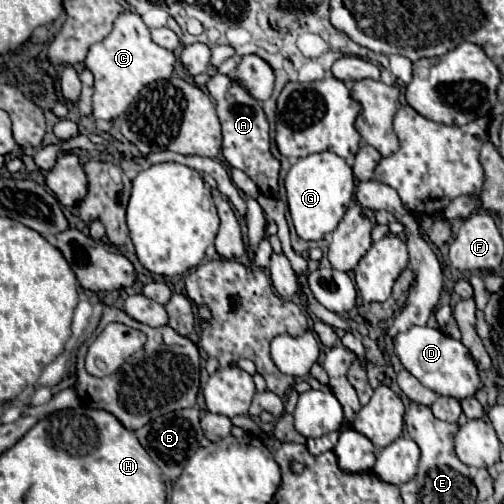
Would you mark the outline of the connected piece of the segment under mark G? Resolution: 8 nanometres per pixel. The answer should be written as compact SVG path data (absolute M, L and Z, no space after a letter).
M317 152L309 154L305 158L299 158L287 178L285 178L285 188L287 188L287 200L289 200L289 212L293 216L293 224L297 234L303 240L321 240L325 234L333 232L343 218L353 190L353 170L341 156L333 152Z

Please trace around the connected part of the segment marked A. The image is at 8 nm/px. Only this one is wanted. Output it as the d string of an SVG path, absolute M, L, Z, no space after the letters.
M215 72L211 80L207 82L207 90L211 98L215 100L215 108L221 120L223 130L223 156L229 162L229 166L243 170L261 190L263 196L275 196L279 192L279 160L271 154L271 136L269 136L269 122L263 112L263 102L253 100L249 92L245 92L245 86L237 84L227 74Z

